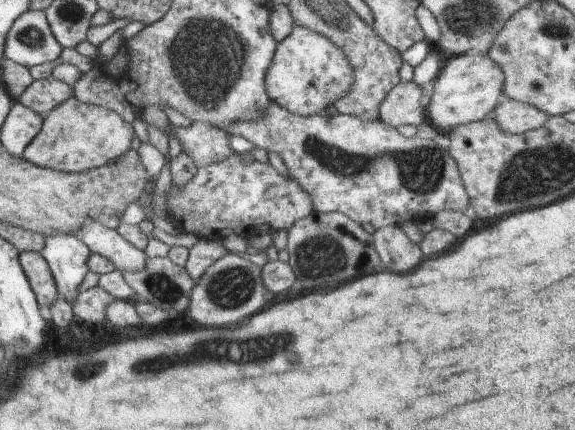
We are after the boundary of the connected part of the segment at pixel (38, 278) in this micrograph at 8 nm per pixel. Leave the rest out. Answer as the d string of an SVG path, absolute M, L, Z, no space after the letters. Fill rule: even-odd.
M20 252L20 255L23 269L38 296L38 302L43 307L51 307L61 295L50 263L41 252Z

